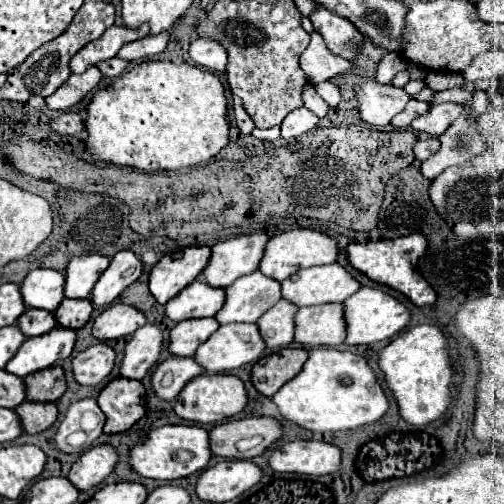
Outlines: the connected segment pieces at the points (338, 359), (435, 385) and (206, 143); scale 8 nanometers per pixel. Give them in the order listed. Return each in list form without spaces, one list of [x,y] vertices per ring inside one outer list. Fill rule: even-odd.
[[[312,349],[302,371],[270,397],[282,419],[312,433],[336,433],[378,421],[388,411],[388,399],[366,359],[338,349]]]
[[[434,325],[406,327],[396,335],[382,351],[378,367],[384,373],[384,381],[396,399],[400,417],[410,425],[426,425],[440,419],[450,405],[452,363],[446,351],[446,339]]]
[[[144,61],[128,73],[116,77],[110,87],[92,97],[86,117],[86,149],[96,159],[142,171],[178,171],[184,167],[194,167],[212,159],[228,145],[226,103],[224,87],[214,73],[188,63],[176,65],[172,61]]]

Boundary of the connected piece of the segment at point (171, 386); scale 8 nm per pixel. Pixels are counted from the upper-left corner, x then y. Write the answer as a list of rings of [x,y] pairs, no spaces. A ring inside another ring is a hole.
[[[168,357],[164,363],[160,363],[156,367],[156,371],[152,373],[152,391],[158,399],[162,401],[172,401],[180,389],[196,375],[200,373],[206,373],[206,371],[200,371],[200,365],[194,363],[194,359],[186,357]]]

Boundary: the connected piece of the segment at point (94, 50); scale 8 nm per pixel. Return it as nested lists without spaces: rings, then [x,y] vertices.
[[[144,23],[140,25],[138,29],[128,29],[128,27],[108,27],[100,39],[88,43],[86,47],[82,47],[70,61],[70,69],[72,73],[84,73],[90,65],[96,65],[100,61],[106,61],[106,59],[112,59],[124,43],[130,43],[130,41],[136,41],[136,39],[142,39],[150,33],[150,25]]]

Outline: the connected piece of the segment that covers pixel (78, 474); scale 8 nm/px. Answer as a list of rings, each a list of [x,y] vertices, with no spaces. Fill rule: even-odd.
[[[110,445],[92,447],[72,465],[68,479],[76,489],[88,491],[100,485],[112,473],[116,461],[118,461],[118,455]]]

